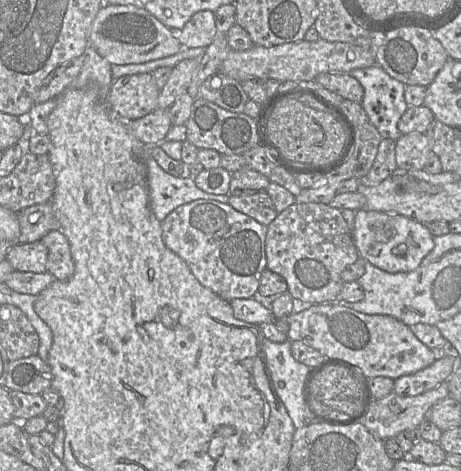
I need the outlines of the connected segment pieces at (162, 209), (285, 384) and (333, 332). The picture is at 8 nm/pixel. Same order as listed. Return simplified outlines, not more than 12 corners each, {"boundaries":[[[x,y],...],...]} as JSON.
{"boundaries":[[[150,155],[150,208],[160,222],[195,200],[229,203],[206,193],[190,177],[165,172]],[[263,337],[265,364],[296,429],[317,418],[308,406],[310,370],[291,342]],[[339,303],[285,319],[327,359],[395,380],[436,360],[393,316]]]}

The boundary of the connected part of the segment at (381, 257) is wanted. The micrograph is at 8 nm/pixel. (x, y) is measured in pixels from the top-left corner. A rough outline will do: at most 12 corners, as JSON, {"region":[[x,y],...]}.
{"region":[[355,211],[360,258],[389,273],[415,270],[434,248],[424,224]]}

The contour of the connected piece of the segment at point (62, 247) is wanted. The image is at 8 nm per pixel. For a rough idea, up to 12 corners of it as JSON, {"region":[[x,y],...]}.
{"region":[[52,230],[47,248],[46,272],[58,281],[75,270],[68,239]]}

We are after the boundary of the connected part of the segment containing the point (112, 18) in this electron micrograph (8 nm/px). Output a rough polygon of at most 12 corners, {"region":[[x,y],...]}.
{"region":[[104,4],[88,43],[111,65],[184,48],[135,5]]}

